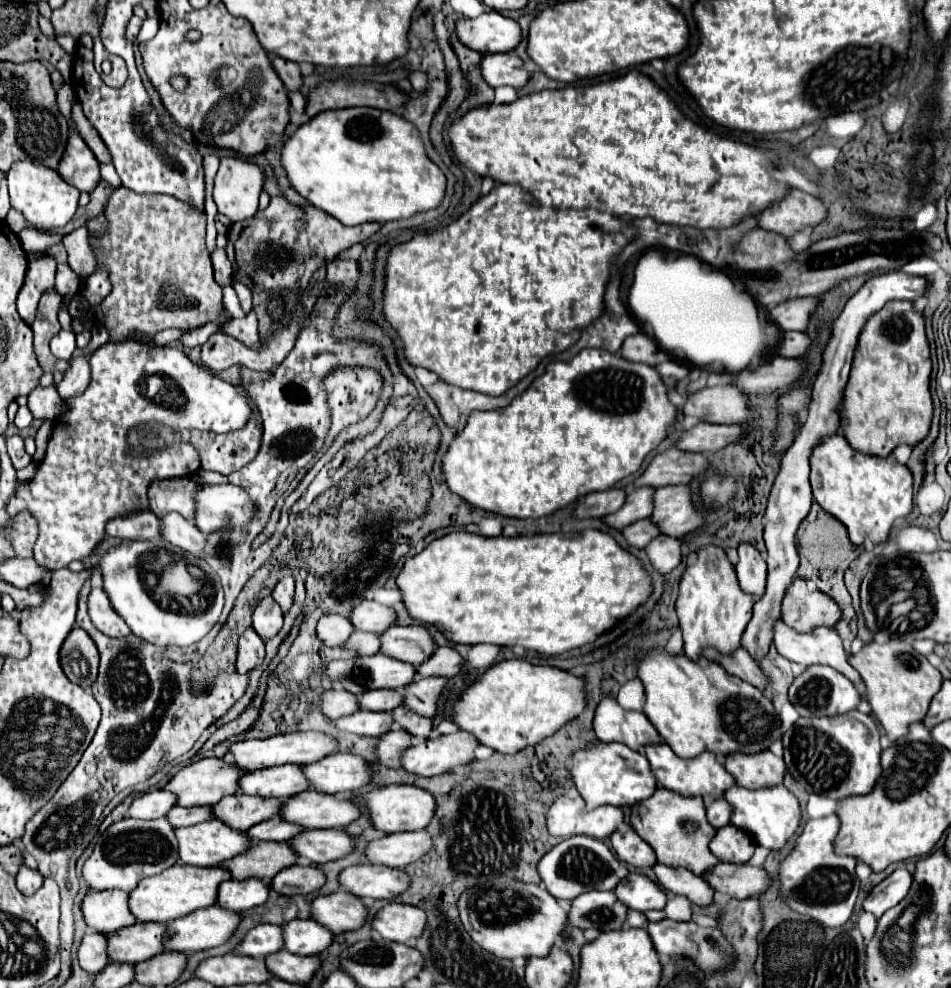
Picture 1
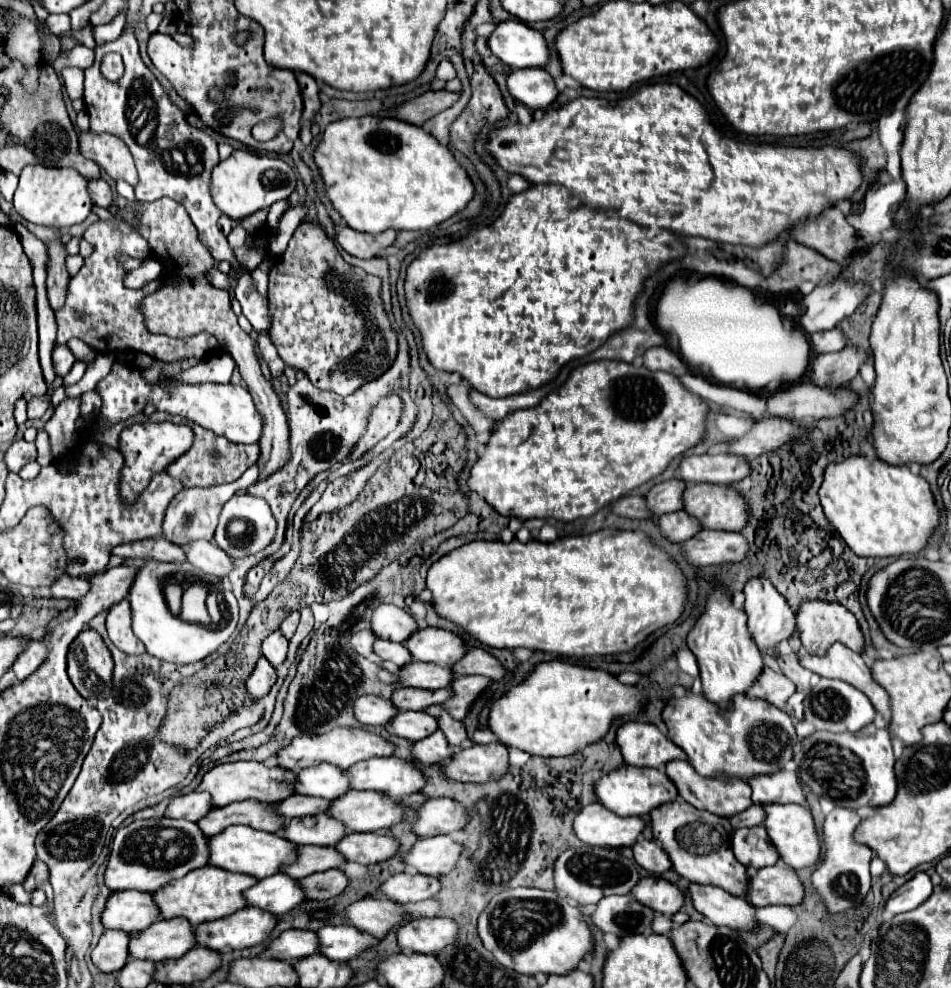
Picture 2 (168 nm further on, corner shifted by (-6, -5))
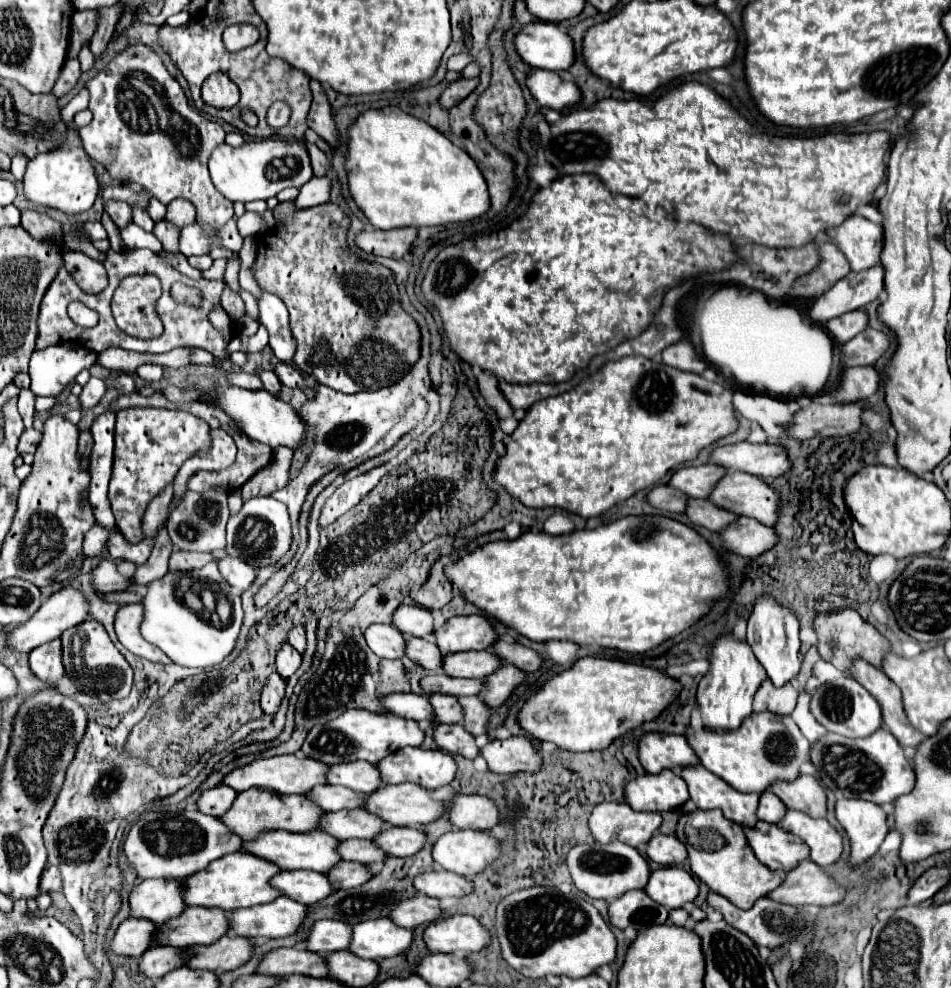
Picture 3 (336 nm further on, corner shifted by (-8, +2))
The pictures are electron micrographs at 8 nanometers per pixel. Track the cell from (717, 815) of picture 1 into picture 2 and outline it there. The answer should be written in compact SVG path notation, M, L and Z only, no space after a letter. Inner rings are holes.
M751 805L747 811L729 817L729 823L733 829L755 827L755 825L761 825L761 821L763 821L763 807L759 807L759 805Z

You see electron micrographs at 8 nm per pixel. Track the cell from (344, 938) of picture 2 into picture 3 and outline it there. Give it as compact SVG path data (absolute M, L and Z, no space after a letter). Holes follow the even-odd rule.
M379 918L353 926L353 942L349 950L359 958L383 960L403 954L411 948L411 942L413 930L401 928L389 918Z

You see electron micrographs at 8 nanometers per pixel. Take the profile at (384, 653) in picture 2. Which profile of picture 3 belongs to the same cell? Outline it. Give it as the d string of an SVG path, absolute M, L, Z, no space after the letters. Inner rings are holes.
M407 638L407 658L421 664L427 670L441 670L443 654L437 650L437 644L423 638Z

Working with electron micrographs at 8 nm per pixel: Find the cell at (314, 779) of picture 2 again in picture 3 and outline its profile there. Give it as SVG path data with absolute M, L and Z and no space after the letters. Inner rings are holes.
M365 760L329 766L327 782L347 786L361 794L369 794L369 792L373 792L373 788L381 788L381 784L383 784L377 768L373 764L367 764Z

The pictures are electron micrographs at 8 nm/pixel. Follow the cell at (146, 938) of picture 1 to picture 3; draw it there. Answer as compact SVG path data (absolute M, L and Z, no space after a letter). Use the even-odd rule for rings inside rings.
M189 906L181 916L167 920L159 926L153 944L167 944L189 948L199 944L213 944L229 932L229 912L221 908Z

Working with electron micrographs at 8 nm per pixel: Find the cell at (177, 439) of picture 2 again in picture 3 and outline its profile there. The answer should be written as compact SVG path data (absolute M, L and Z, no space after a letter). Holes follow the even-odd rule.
M125 408L117 412L115 460L107 496L117 530L127 542L135 544L145 538L141 532L141 516L145 516L149 500L153 500L161 488L173 482L185 460L193 456L205 456L209 448L209 424L185 410Z

